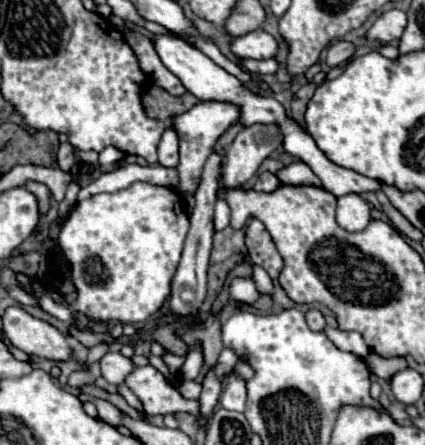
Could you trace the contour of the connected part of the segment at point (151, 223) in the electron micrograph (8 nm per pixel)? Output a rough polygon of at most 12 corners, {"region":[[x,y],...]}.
{"region":[[170,187],[76,203],[58,251],[74,313],[136,323],[170,295],[190,227]]}

